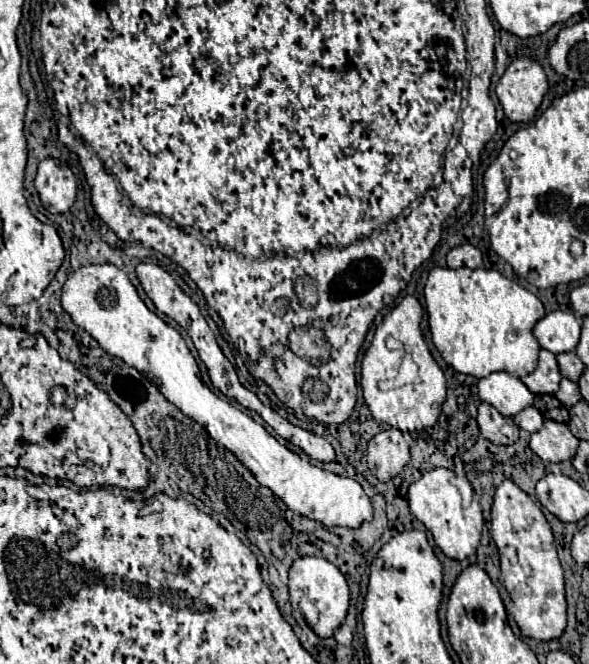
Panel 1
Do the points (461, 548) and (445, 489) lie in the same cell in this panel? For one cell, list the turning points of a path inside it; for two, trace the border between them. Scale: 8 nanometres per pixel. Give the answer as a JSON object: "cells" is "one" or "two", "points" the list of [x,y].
{"cells":"one","points":[[463,534]]}

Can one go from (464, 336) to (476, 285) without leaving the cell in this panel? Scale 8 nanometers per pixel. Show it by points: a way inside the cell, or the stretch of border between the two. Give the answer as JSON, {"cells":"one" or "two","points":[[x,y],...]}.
{"cells":"one","points":[[475,312]]}

